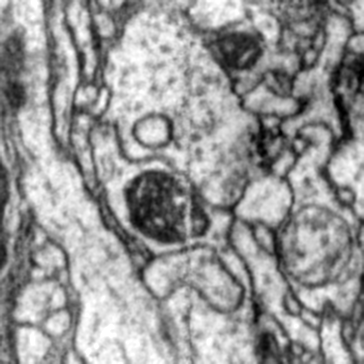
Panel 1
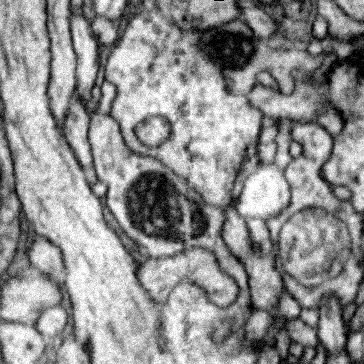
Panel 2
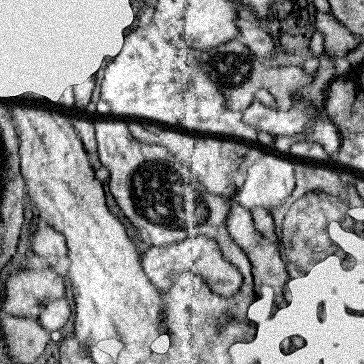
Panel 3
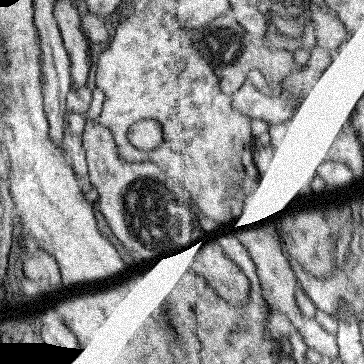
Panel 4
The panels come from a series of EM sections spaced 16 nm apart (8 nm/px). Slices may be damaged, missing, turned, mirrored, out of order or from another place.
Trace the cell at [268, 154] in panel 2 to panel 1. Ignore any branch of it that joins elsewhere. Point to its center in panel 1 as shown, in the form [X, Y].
[271, 150]

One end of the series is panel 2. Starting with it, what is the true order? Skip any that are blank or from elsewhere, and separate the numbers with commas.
2, 3, 4, 1

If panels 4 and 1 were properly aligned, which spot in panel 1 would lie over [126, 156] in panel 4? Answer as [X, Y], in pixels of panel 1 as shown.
[132, 153]

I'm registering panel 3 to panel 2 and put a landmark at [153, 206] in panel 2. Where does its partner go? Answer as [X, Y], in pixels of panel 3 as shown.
[156, 194]

